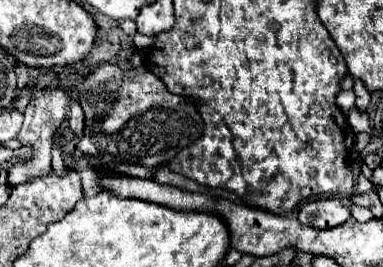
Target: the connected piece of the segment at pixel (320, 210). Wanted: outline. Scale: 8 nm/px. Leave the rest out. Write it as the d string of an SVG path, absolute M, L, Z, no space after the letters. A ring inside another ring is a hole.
M343 197L343 201L341 199L319 199L319 201L305 203L301 211L297 213L297 219L309 227L331 229L331 227L345 223L351 217L349 207L351 207L351 199L347 197Z

